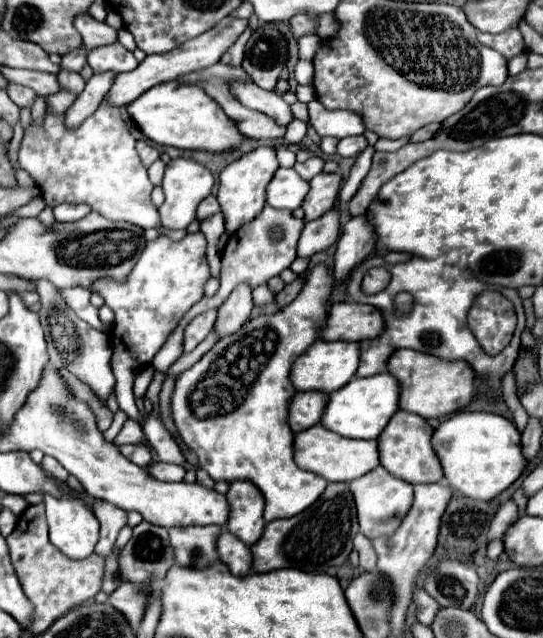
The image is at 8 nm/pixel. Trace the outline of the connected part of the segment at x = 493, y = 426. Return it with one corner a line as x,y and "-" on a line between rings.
453,413
435,429
433,449
441,459
449,487
465,497
481,501
489,501
505,491
525,471
525,457
521,457
521,433
509,419
495,413

